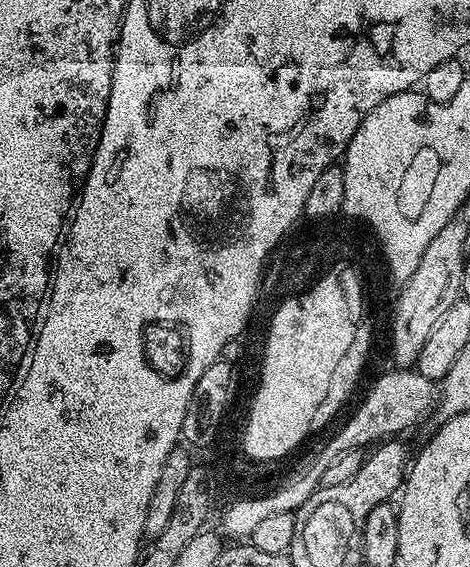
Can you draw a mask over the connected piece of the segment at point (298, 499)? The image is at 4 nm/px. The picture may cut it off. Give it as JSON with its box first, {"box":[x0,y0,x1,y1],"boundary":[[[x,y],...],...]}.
{"box":[224,367,439,538],"boundary":[[[394,367],[380,375],[382,377],[366,391],[365,398],[360,398],[361,412],[355,419],[348,418],[340,426],[341,436],[337,437],[336,441],[333,441],[333,444],[325,449],[325,453],[304,467],[301,476],[290,481],[289,485],[281,489],[275,497],[266,498],[265,501],[236,505],[236,508],[232,509],[229,516],[225,518],[226,532],[224,536],[226,538],[249,538],[251,531],[255,531],[255,527],[260,521],[271,515],[279,515],[279,511],[296,514],[297,509],[303,507],[303,503],[307,503],[307,499],[311,499],[313,492],[320,488],[321,484],[317,482],[317,477],[323,479],[321,470],[327,469],[332,461],[339,459],[339,455],[347,455],[347,451],[352,449],[364,450],[366,447],[372,447],[386,439],[396,438],[401,435],[404,429],[415,428],[424,419],[425,412],[434,408],[439,397],[438,390],[435,388],[434,382],[423,379],[423,375],[419,375],[416,368]]]}

